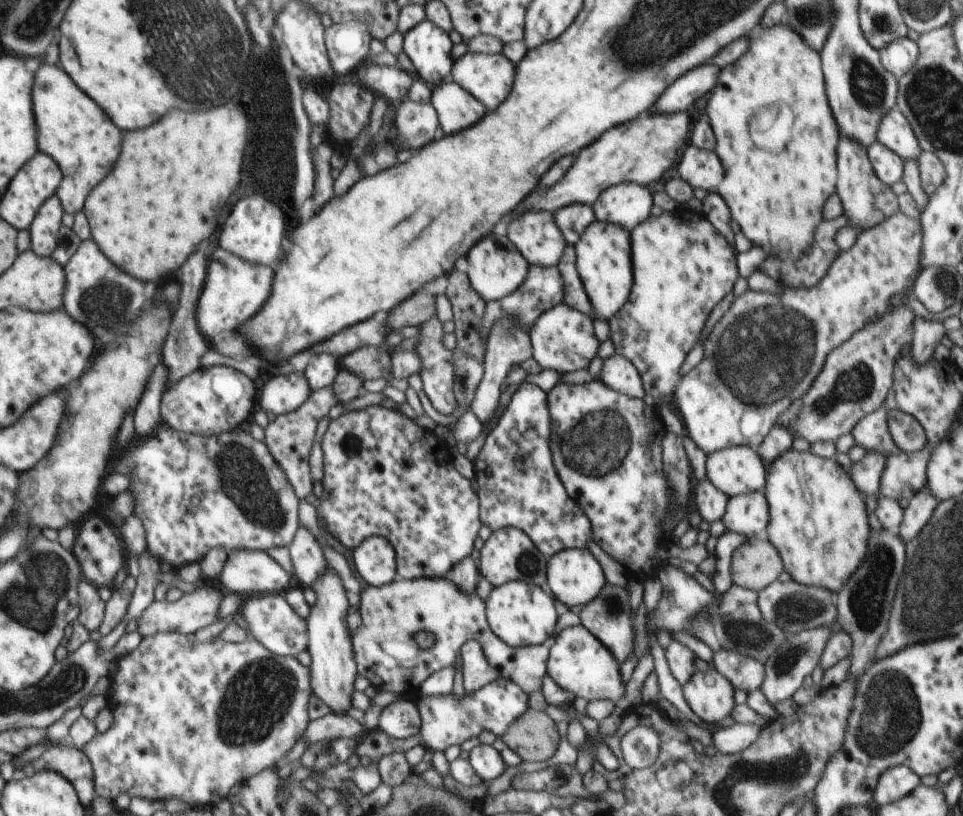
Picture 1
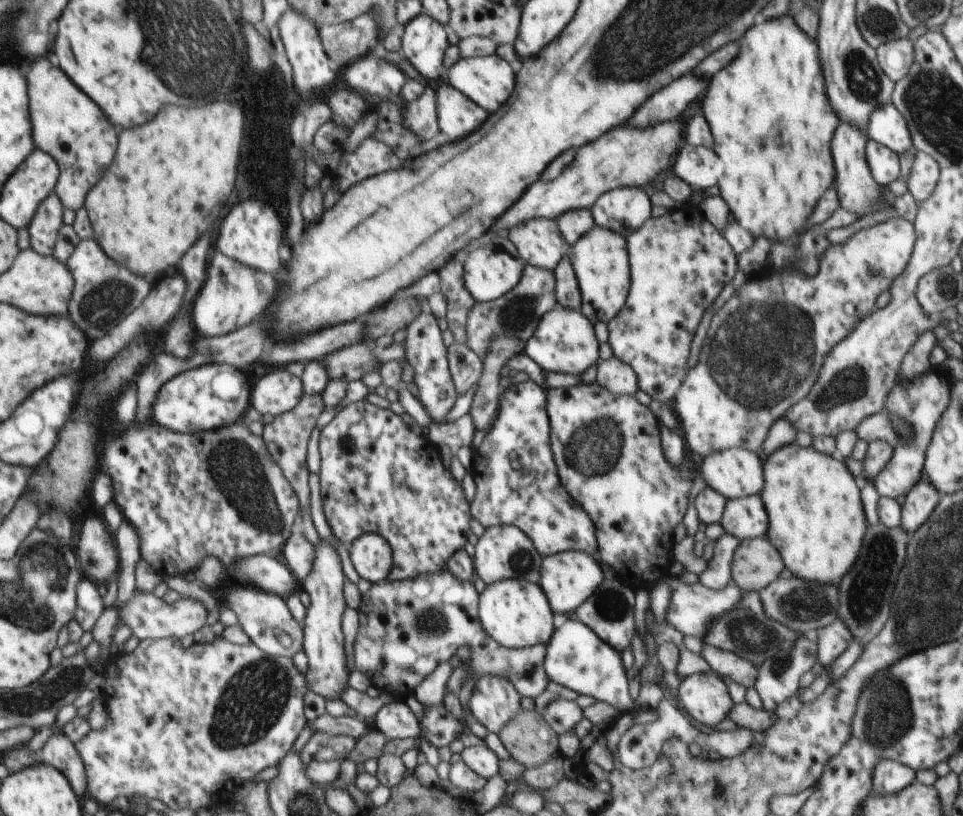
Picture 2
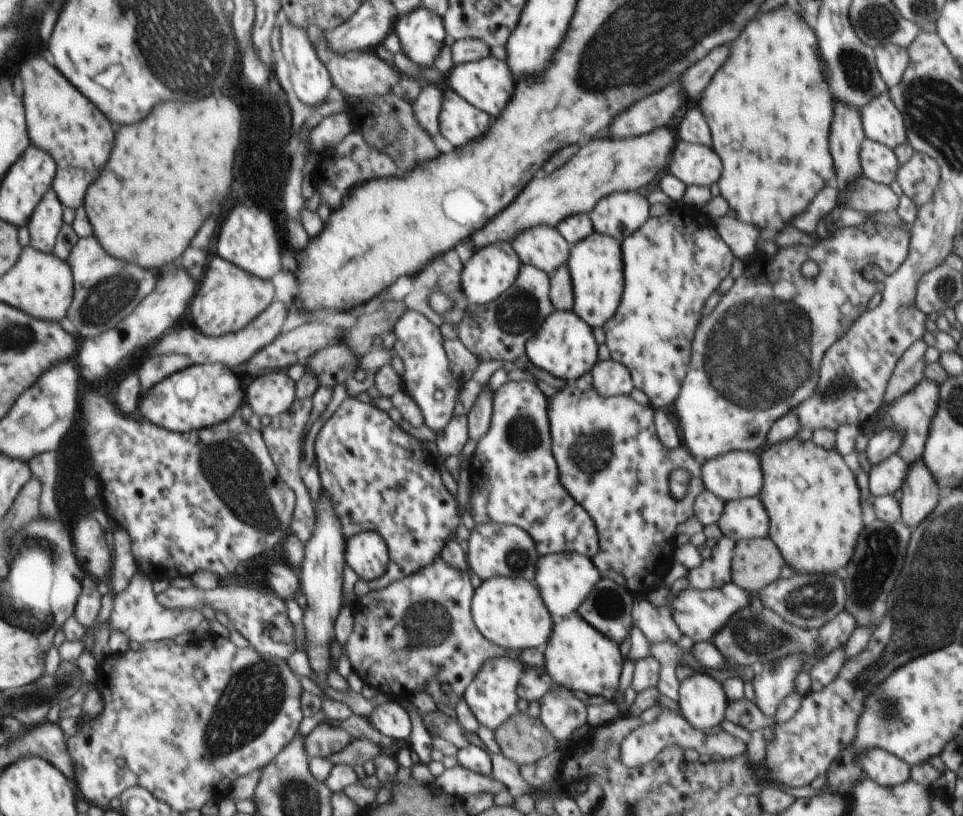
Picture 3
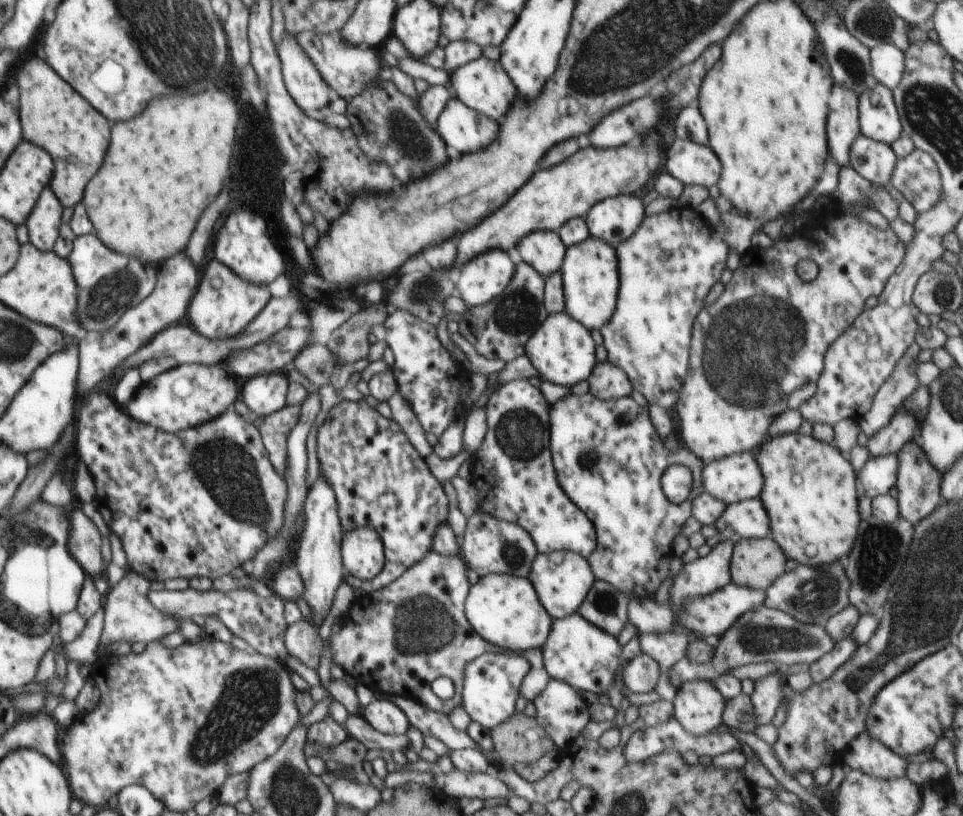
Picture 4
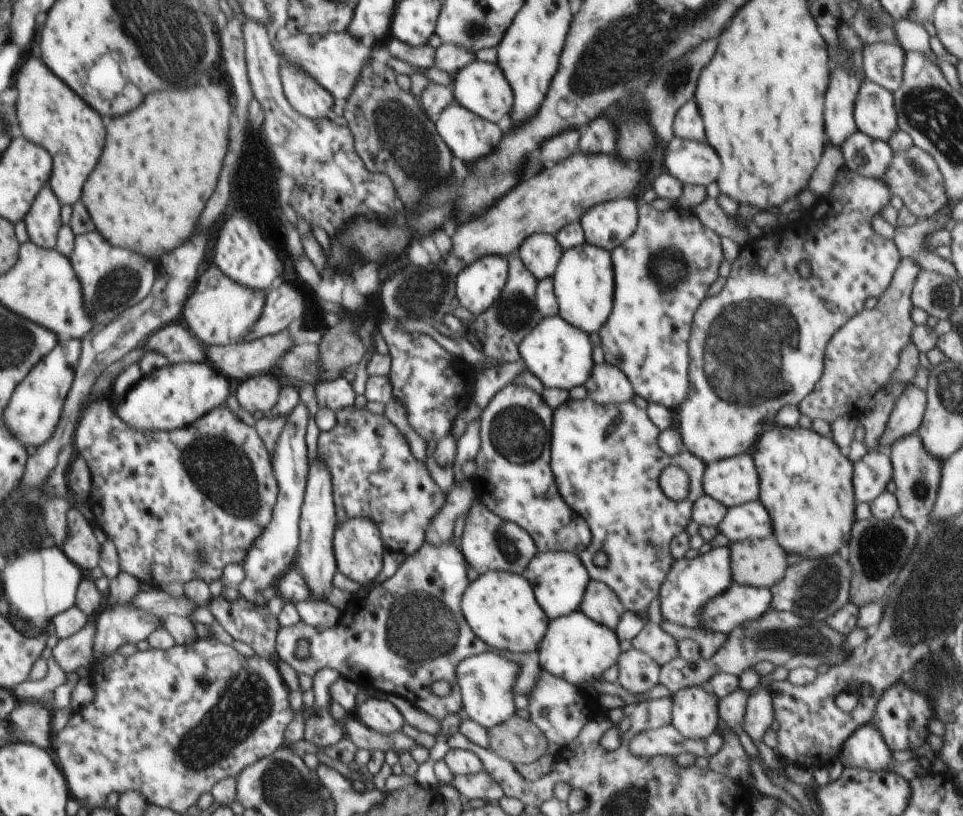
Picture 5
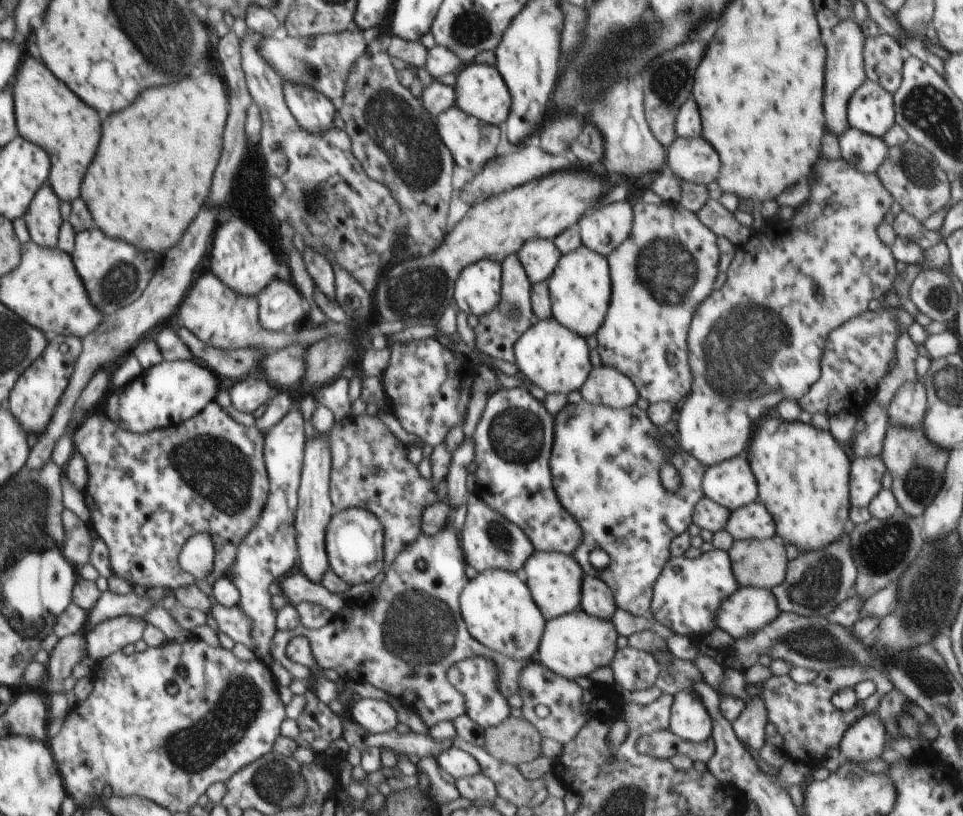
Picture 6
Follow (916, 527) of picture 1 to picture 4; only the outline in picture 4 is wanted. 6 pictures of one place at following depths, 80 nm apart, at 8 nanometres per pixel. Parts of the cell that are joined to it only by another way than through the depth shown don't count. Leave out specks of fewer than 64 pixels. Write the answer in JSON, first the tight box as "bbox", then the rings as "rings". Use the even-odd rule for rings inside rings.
{"bbox":[896,441,942,525],"rings":[[[908,441],[897,455],[899,465],[896,488],[898,489],[899,516],[915,525],[934,512],[941,503],[942,474],[930,464],[926,453],[924,454],[924,451],[918,448],[916,442]]]}

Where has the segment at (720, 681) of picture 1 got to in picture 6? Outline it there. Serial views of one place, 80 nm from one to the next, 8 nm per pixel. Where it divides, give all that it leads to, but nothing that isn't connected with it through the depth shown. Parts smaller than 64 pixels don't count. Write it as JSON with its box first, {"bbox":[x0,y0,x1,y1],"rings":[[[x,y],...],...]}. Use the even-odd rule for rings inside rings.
{"bbox":[669,691,712,744],"rings":[[[694,691],[673,696],[669,730],[684,742],[698,744],[711,738],[712,720]]]}

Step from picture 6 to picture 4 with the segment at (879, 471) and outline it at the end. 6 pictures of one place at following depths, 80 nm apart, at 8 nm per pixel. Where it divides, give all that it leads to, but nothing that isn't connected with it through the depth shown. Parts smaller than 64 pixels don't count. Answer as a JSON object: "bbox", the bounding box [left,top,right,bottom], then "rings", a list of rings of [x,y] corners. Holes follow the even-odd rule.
{"bbox":[856,454,898,499],"rings":[[[897,454],[870,456],[865,466],[856,472],[858,494],[865,492],[872,499],[888,495],[890,488],[897,484],[898,465]]]}

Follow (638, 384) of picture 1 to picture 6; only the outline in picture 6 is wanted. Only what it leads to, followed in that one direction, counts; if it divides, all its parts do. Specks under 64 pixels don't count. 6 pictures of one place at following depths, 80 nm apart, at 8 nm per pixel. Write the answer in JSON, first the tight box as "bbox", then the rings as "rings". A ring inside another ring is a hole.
{"bbox":[580,365,637,410],"rings":[[[601,365],[593,367],[584,385],[580,388],[583,401],[594,405],[622,410],[637,404],[636,386],[630,378],[618,370]]]}

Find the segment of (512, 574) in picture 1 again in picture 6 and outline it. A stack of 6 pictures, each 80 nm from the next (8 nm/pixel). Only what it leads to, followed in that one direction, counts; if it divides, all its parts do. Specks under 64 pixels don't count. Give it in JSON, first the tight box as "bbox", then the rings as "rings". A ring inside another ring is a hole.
{"bbox":[459,493,535,574],"rings":[[[474,493],[468,494],[465,507],[468,514],[466,514],[464,526],[459,532],[465,562],[472,566],[477,573],[489,569],[505,569],[521,574],[525,563],[535,552],[528,536],[518,526],[510,523],[502,514],[496,512],[494,508],[490,508],[488,504],[478,499]]]}

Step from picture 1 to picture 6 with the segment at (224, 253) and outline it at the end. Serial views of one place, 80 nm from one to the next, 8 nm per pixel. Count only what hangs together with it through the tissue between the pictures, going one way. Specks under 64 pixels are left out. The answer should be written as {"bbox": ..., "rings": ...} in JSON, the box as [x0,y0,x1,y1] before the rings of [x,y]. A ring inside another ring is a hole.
{"bbox":[173,272,310,355],"rings":[[[212,272],[202,274],[188,296],[177,310],[173,323],[186,326],[190,332],[204,344],[222,348],[222,350],[242,350],[242,348],[258,348],[264,355],[292,346],[289,340],[300,340],[302,344],[310,344],[308,334],[300,332],[296,336],[288,336],[284,332],[272,332],[260,326],[258,314],[258,300],[254,296],[240,296],[234,290],[222,284]]]}

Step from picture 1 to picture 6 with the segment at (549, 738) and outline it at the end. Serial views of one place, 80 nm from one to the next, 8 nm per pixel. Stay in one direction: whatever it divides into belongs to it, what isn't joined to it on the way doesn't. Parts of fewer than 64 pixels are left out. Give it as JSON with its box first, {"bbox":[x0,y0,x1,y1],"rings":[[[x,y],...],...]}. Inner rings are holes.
{"bbox":[484,717,543,764],"rings":[[[509,717],[484,732],[484,748],[498,761],[523,764],[541,757],[543,737],[522,718]]]}

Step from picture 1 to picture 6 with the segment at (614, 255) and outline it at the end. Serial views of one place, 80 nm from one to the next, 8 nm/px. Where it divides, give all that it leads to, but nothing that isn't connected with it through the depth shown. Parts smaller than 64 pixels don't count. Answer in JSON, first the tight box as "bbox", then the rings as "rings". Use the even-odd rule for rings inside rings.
{"bbox":[547,245,612,338],"rings":[[[581,245],[574,252],[563,254],[547,281],[552,316],[562,327],[582,338],[594,335],[602,326],[612,295],[607,258]]]}

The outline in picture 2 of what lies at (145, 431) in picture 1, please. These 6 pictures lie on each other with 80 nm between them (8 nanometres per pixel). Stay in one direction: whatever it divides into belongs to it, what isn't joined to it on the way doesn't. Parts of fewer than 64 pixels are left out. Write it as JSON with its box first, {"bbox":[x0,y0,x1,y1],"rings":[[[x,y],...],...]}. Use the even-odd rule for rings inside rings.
{"bbox":[135,352,214,425],"rings":[[[157,352],[150,363],[138,376],[137,387],[137,411],[135,422],[142,425],[150,424],[153,416],[153,406],[158,399],[159,390],[171,378],[178,373],[214,363],[210,355],[198,353],[190,359],[176,359],[166,353]]]}

